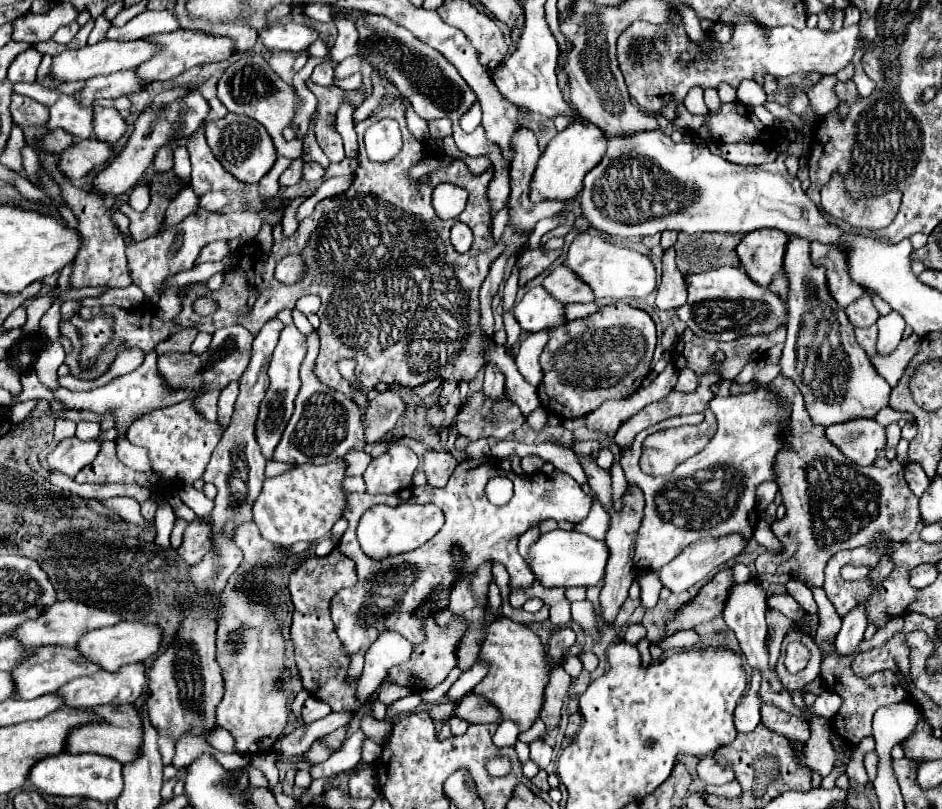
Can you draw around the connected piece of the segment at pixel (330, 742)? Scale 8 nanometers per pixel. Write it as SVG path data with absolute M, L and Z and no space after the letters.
M344 726L335 730L333 734L327 734L327 738L323 738L321 742L323 742L323 744L327 744L327 746L329 746L329 750L337 752L337 750L343 746L343 743L347 738L348 728L349 726Z

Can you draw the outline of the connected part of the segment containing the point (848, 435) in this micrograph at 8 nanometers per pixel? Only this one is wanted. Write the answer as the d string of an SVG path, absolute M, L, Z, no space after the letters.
M869 418L835 424L829 426L825 432L827 438L859 466L871 466L879 450L885 448L885 428Z

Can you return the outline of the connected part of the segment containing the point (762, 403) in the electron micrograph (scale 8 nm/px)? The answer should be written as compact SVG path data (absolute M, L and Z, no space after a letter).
M759 386L755 392L743 396L717 396L709 402L709 408L717 416L717 434L701 454L677 466L669 476L649 478L649 474L641 474L641 468L637 466L641 458L641 442L645 442L653 430L699 424L703 414L673 416L649 426L637 434L631 450L623 450L621 466L627 482L639 486L645 494L645 516L637 534L633 558L633 564L639 570L659 572L661 566L681 554L685 546L697 542L697 538L725 536L733 532L739 532L747 540L753 536L753 528L759 520L755 490L759 484L775 480L773 466L777 452L787 448L785 434L789 432L787 420L791 404L779 400L779 394L773 388Z

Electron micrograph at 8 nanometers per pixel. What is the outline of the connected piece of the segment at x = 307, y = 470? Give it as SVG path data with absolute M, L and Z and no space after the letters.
M337 458L337 462L323 466L301 464L281 476L267 478L257 502L253 504L253 522L257 524L261 536L279 546L289 546L299 540L315 542L325 538L333 524L341 518L341 510L345 510L345 470L345 460Z

